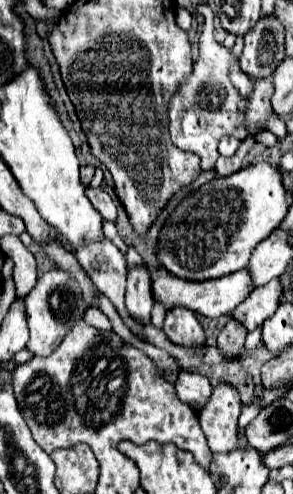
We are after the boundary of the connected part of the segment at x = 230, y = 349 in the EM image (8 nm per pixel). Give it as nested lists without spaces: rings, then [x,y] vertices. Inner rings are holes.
[[[231,318],[221,328],[219,338],[217,338],[217,346],[219,346],[223,356],[233,358],[239,354],[241,346],[245,344],[245,338],[247,338],[247,330],[243,330],[243,324],[239,324],[239,322],[235,322],[235,318]]]

